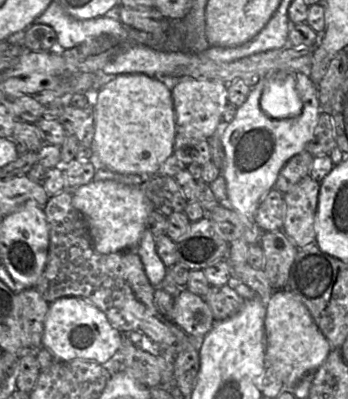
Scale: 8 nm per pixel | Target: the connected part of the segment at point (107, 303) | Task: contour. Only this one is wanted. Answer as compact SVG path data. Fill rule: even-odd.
M62 190L58 194L50 196L43 207L43 211L48 224L49 249L45 269L34 288L48 303L51 303L61 297L81 297L90 302L91 304L95 305L98 309L100 309L106 315L111 326L117 329L119 332L140 332L143 335L149 337L153 342L155 342L158 345L158 347L160 347L161 352L173 352L173 355L176 357L176 355L180 351L184 350L187 346L191 346L191 337L189 337L175 323L173 323L170 320L166 320L156 309L153 299L154 287L150 284L149 280L147 279L143 265L137 252L133 249L114 252L110 254L100 254L94 249L86 220L82 216L82 214L78 210L76 210L72 205L72 190Z

